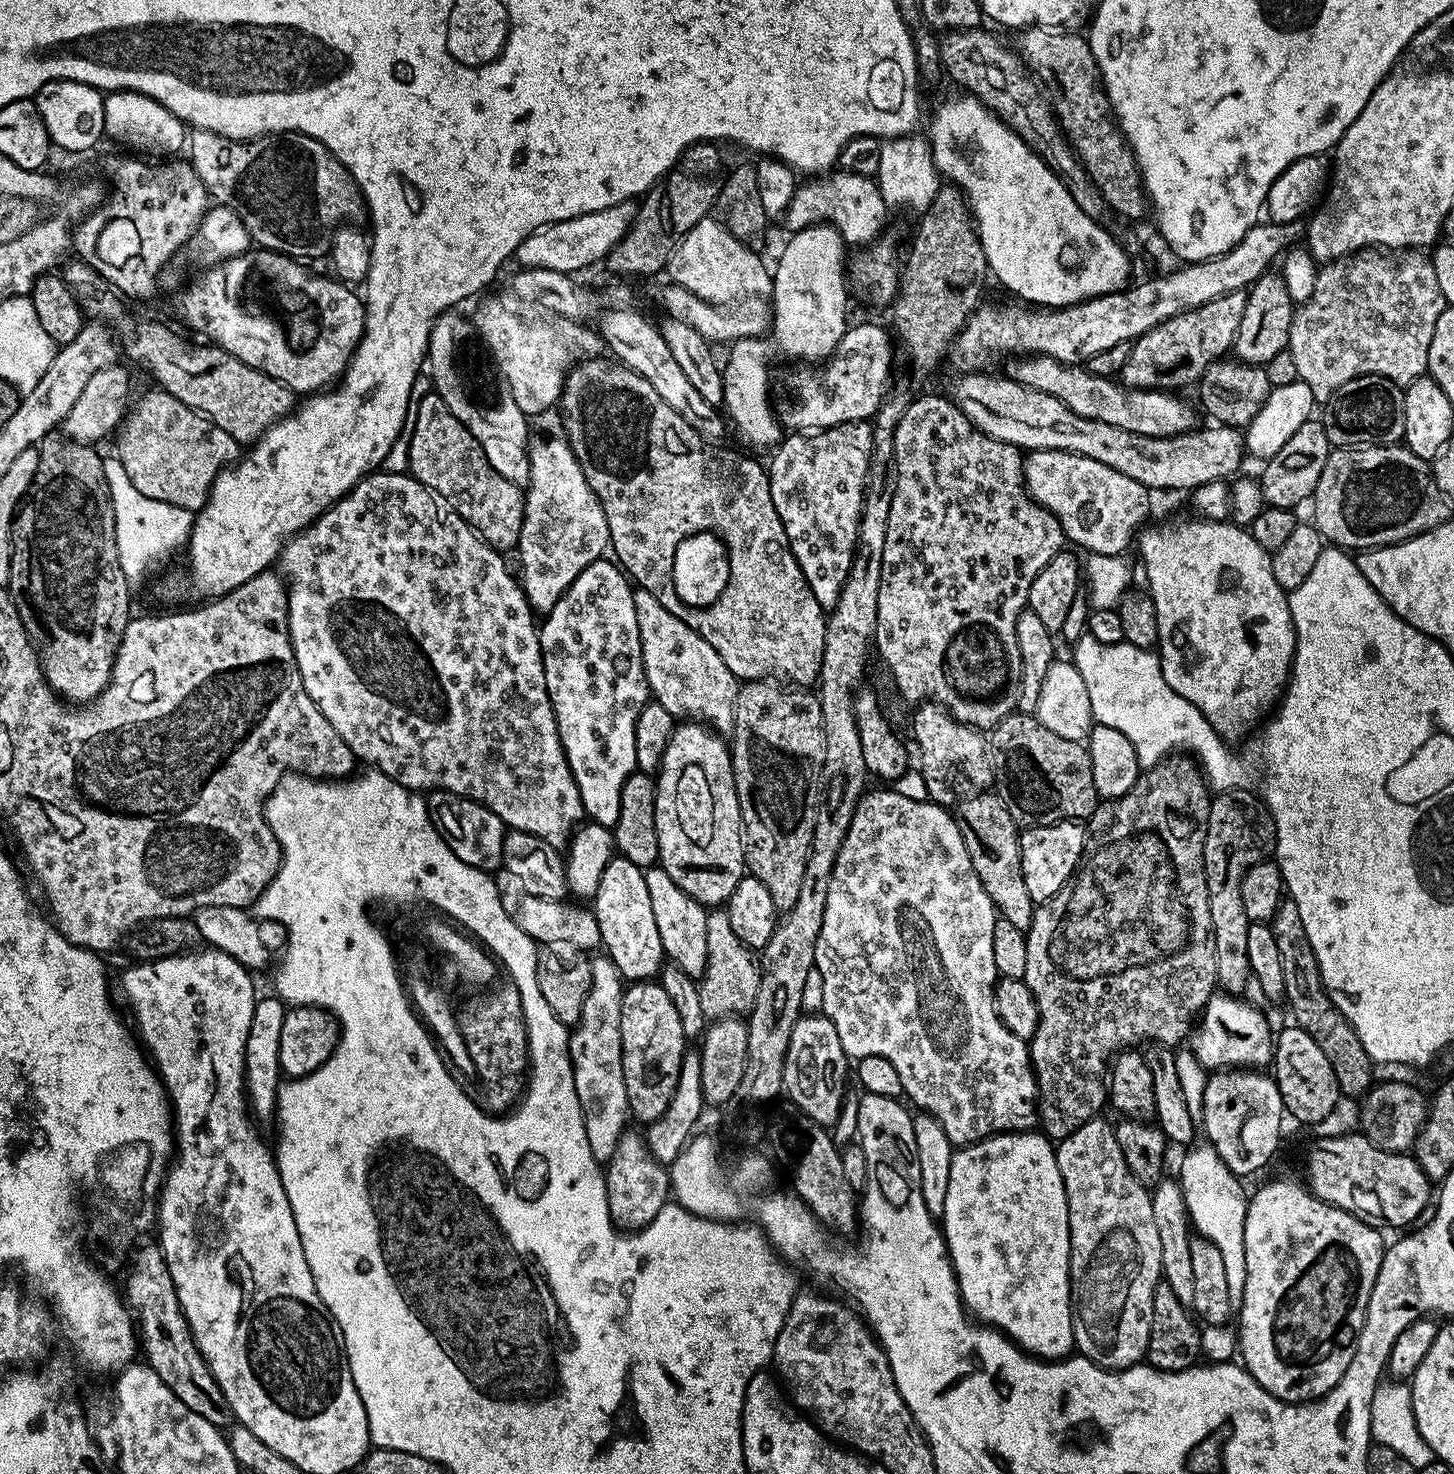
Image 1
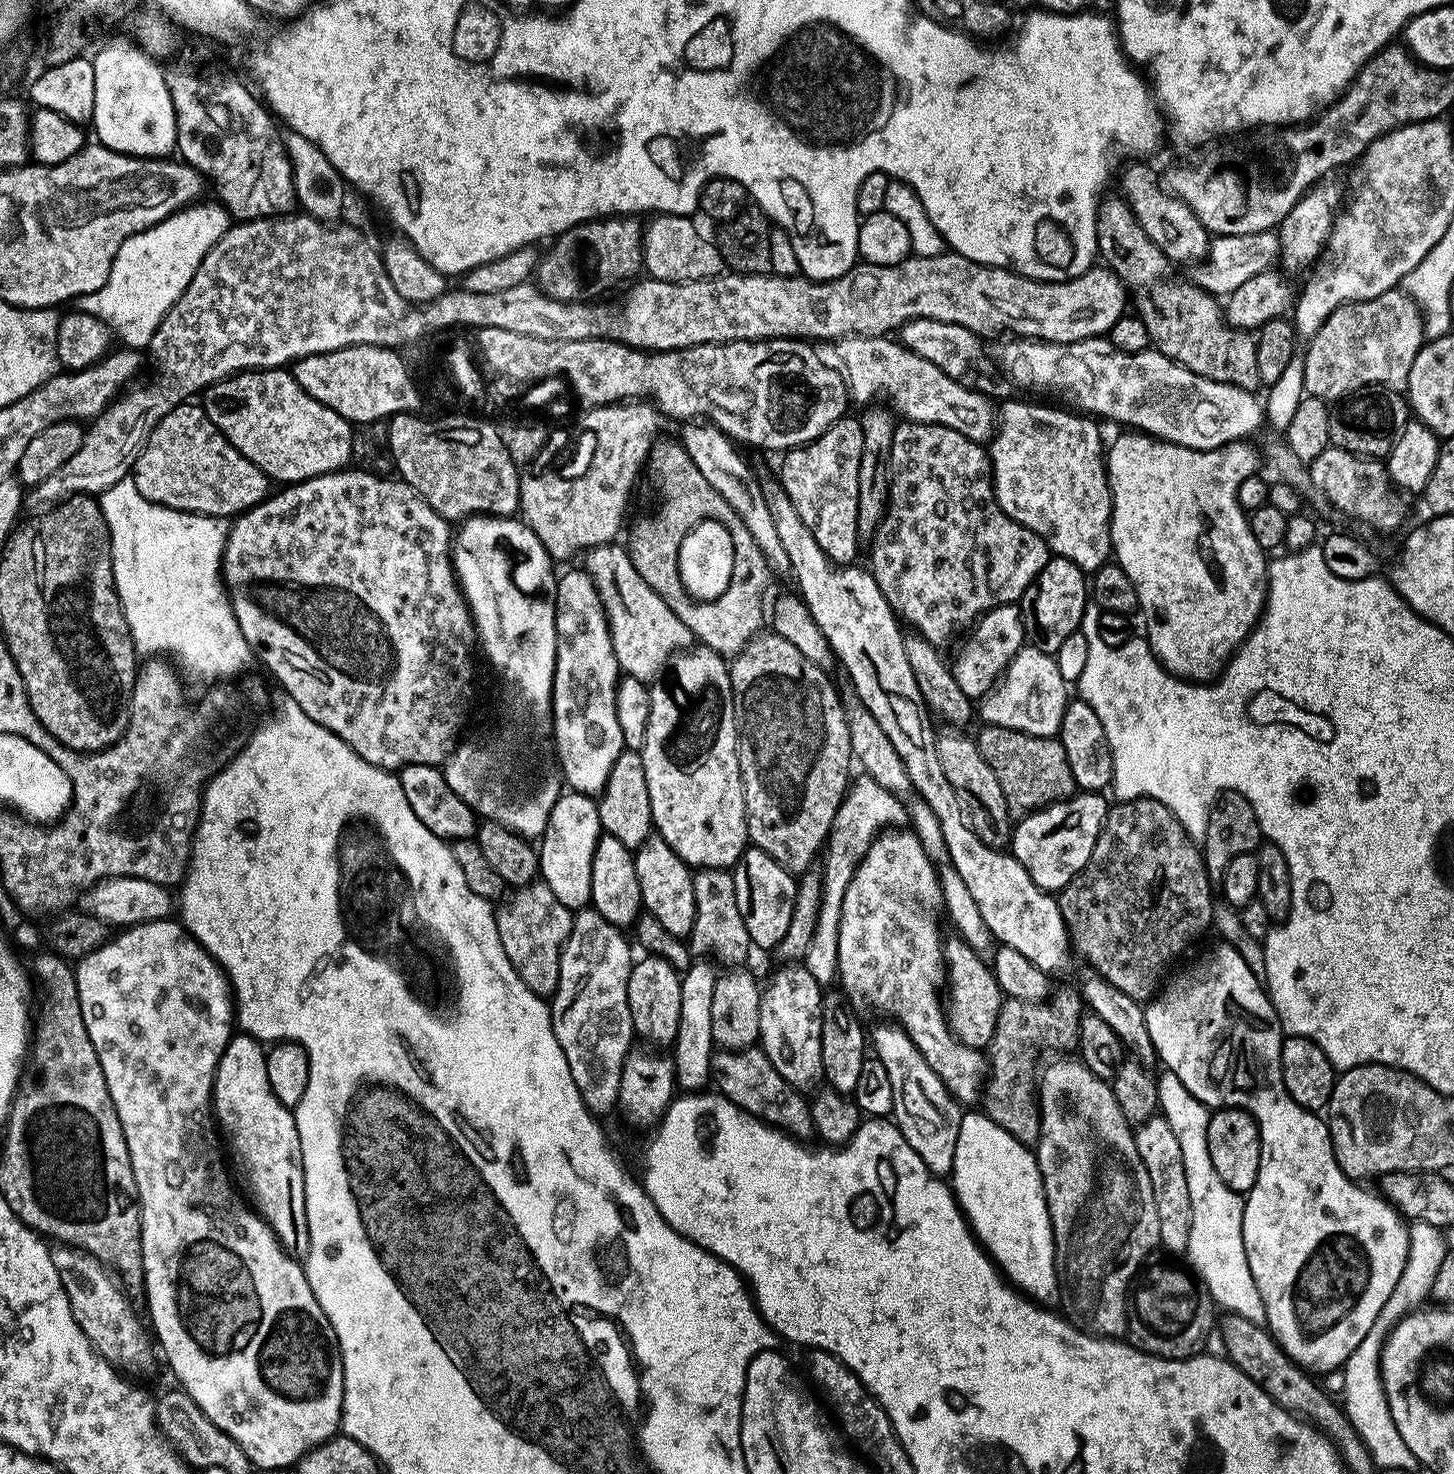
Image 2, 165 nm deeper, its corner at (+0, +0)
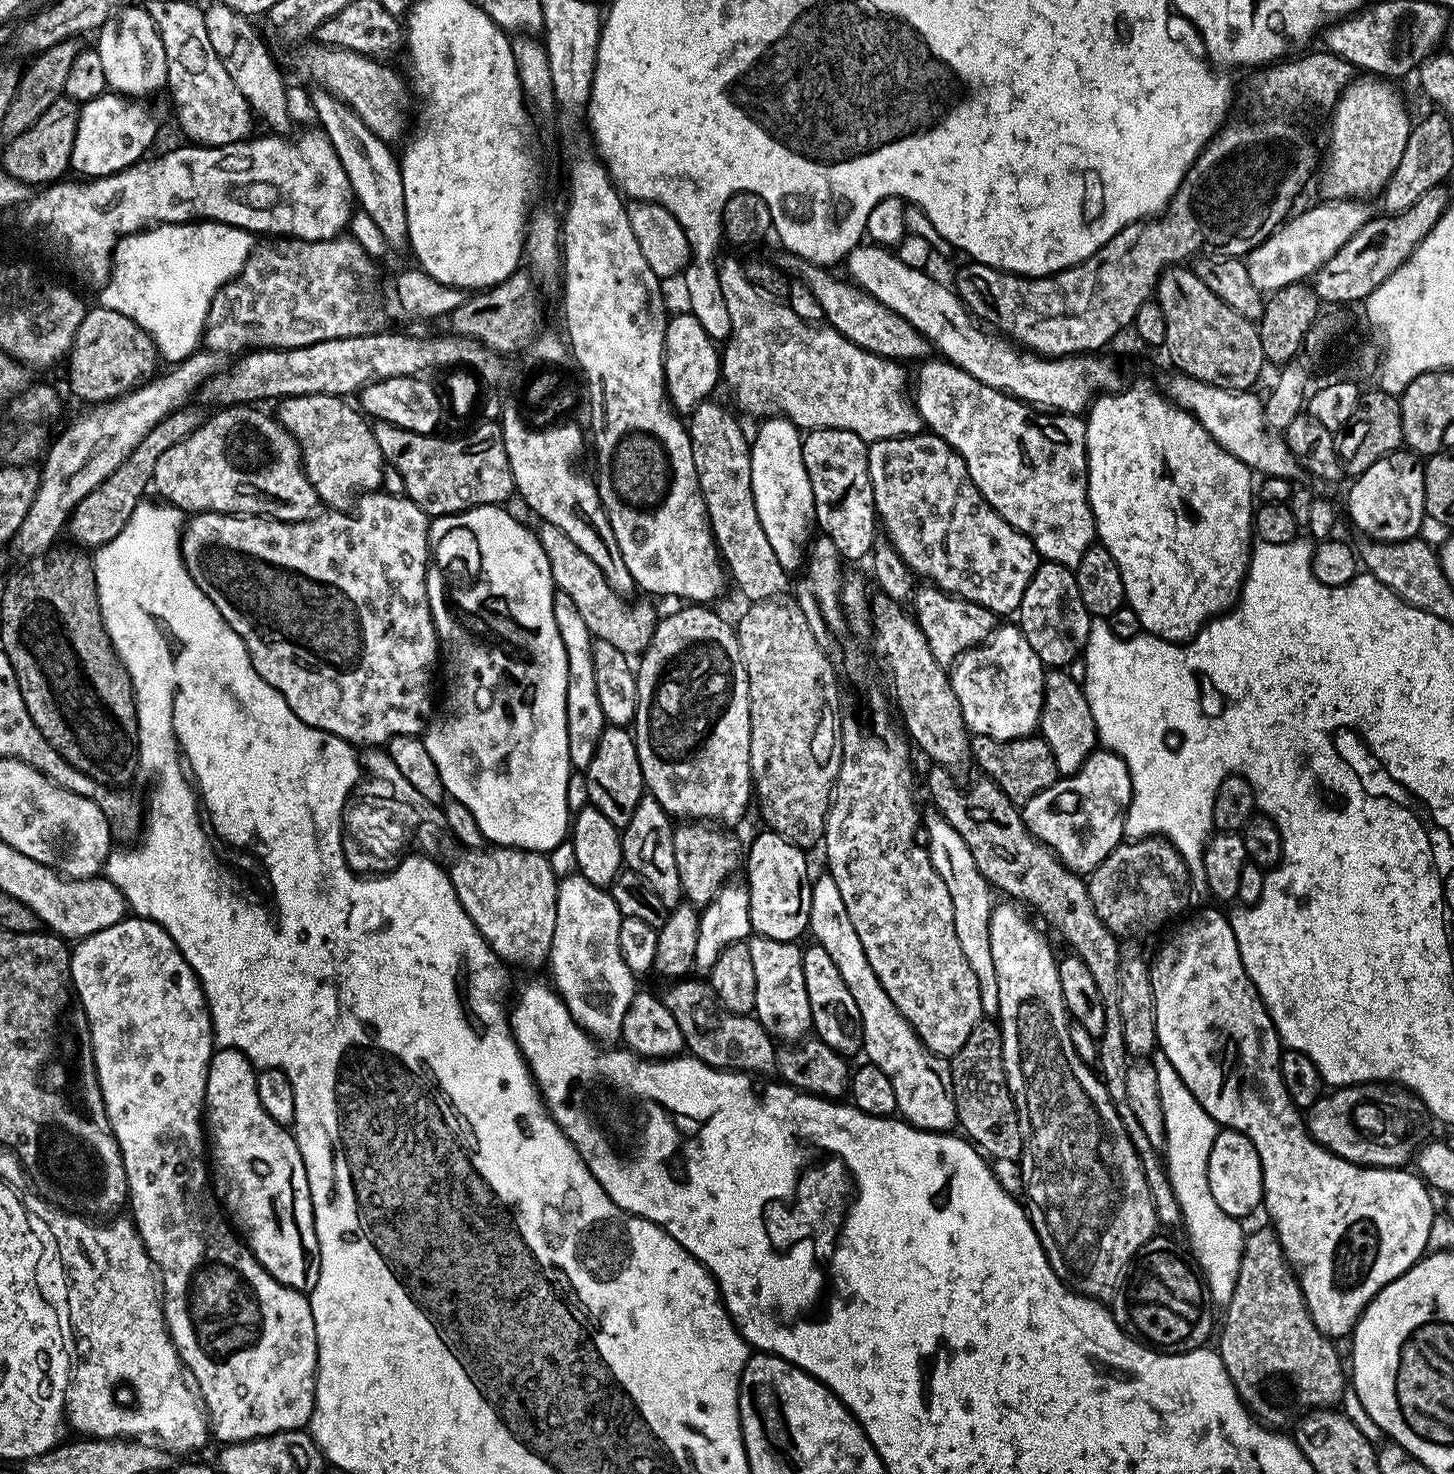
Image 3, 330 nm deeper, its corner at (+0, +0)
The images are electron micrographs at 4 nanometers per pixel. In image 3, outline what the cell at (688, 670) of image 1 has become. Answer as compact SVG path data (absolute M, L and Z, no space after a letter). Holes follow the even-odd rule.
M544 521L538 526L537 540L550 564L552 583L559 591L570 594L574 606L578 606L578 614L582 614L593 637L602 642L610 642L610 646L618 646L618 650L622 650L629 658L643 653L648 647L652 631L656 629L658 613L648 604L636 604L631 608L624 601L627 599L616 592L610 582L606 582L602 570L598 570L598 566L594 566L594 562L590 562L590 558L586 558L586 554L582 554L582 550L578 550L578 546L574 546L574 542L570 542L562 530L553 523Z

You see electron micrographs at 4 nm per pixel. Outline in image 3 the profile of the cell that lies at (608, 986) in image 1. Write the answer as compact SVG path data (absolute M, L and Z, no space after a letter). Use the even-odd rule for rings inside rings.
M579 874L565 876L559 881L550 980L570 1010L575 1027L597 1042L620 1040L622 1018L626 1018L626 1010L638 991L637 977L619 952L621 919L611 891L594 886L594 882Z

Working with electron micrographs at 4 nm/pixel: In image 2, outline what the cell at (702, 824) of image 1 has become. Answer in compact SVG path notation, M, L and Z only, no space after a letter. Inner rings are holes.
M696 646L673 659L670 665L672 680L653 683L650 688L650 722L646 722L646 742L639 753L646 766L652 823L670 850L674 850L674 854L693 870L731 869L749 843L748 811L740 777L734 690L729 667L725 657L706 647Z

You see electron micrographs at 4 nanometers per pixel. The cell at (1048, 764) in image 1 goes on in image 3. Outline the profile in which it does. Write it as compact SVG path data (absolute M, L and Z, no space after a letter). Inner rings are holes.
M1038 734L1023 736L1017 740L995 740L985 736L972 736L971 742L974 764L977 764L984 771L981 773L998 785L1002 794L1006 794L1006 798L1010 798L1010 802L1014 802L1017 806L1023 806L1030 798L1034 798L1034 794L1046 790L1058 779L1054 754L1050 754L1050 746L1046 746L1046 742Z

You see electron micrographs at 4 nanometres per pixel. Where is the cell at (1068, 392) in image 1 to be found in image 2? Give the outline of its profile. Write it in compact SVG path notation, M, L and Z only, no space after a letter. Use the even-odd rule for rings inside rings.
M909 320L898 332L899 343L909 348L914 354L934 362L938 370L950 374L959 384L975 389L976 372L985 380L986 383L992 384L996 380L998 365L991 355L984 353L981 337L975 332L971 332L966 326L958 326L950 322L941 320Z

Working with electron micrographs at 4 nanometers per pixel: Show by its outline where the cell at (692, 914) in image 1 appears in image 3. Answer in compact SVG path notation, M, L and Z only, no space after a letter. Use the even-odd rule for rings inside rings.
M646 794L638 802L638 806L630 818L630 822L620 833L620 845L622 846L622 854L624 855L624 864L631 871L637 872L642 878L646 878L646 883L650 885L650 890L654 890L654 894L658 894L658 898L662 898L662 902L669 910L675 908L682 900L678 866L674 863L673 827L673 817L669 816L668 811L662 806L662 802L658 802L653 796Z

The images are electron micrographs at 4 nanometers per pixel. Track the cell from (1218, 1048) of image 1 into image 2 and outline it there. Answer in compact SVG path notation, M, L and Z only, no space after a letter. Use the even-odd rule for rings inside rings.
M1220 944L1217 948L1210 949L1201 960L1194 961L1185 972L1178 973L1172 981L1170 980L1163 985L1159 994L1147 1001L1144 1008L1144 1020L1148 1023L1150 1042L1156 1047L1159 1063L1161 1065L1164 1063L1163 1067L1167 1071L1178 1074L1178 1082L1182 1082L1182 1086L1186 1086L1186 1090L1190 1090L1190 1094L1194 1094L1194 1098L1198 1098L1198 1102L1202 1102L1210 1110L1219 1110L1223 1107L1241 1108L1243 1112L1249 1112L1254 1117L1260 1131L1258 1178L1246 1194L1244 1217L1242 1218L1242 1242L1246 1250L1246 1262L1250 1266L1250 1274L1254 1278L1254 1286L1258 1286L1258 1294L1262 1298L1266 1310L1266 1327L1287 1356L1309 1373L1332 1372L1335 1368L1337 1371L1350 1358L1350 1354L1354 1354L1354 1350L1358 1350L1358 1342L1362 1342L1362 1338L1366 1338L1366 1334L1370 1334L1370 1326L1374 1326L1374 1318L1378 1318L1378 1310L1382 1310L1386 1298L1390 1298L1390 1290L1394 1290L1394 1286L1398 1286L1402 1266L1406 1266L1408 1224L1405 1217L1401 1216L1399 1211L1393 1208L1383 1196L1375 1191L1372 1193L1360 1188L1364 1186L1342 1171L1332 1149L1332 1139L1328 1133L1327 1123L1317 1113L1298 1106L1298 1102L1294 1102L1294 1098L1290 1098L1284 1085L1284 1075L1280 1065L1280 1051L1286 1036L1281 1029L1280 1019L1276 1017L1272 999L1268 997L1265 985L1262 983L1257 969L1255 972L1248 965L1247 958L1238 949L1231 948L1228 944Z

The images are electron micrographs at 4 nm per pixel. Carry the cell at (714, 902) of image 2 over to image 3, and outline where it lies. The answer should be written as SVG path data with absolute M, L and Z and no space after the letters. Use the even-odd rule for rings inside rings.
M680 822L673 827L674 863L678 866L678 878L683 899L693 906L711 902L718 890L733 879L736 867L742 864L742 844L735 831L708 822Z

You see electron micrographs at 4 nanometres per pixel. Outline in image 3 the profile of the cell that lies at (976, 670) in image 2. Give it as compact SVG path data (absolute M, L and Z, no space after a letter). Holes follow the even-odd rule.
M931 582L921 583L915 589L910 608L916 625L920 627L922 634L926 634L926 646L930 646L930 654L934 654L934 658L942 666L955 664L963 652L983 644L998 626L997 613L981 604L953 596L951 592L944 592Z

